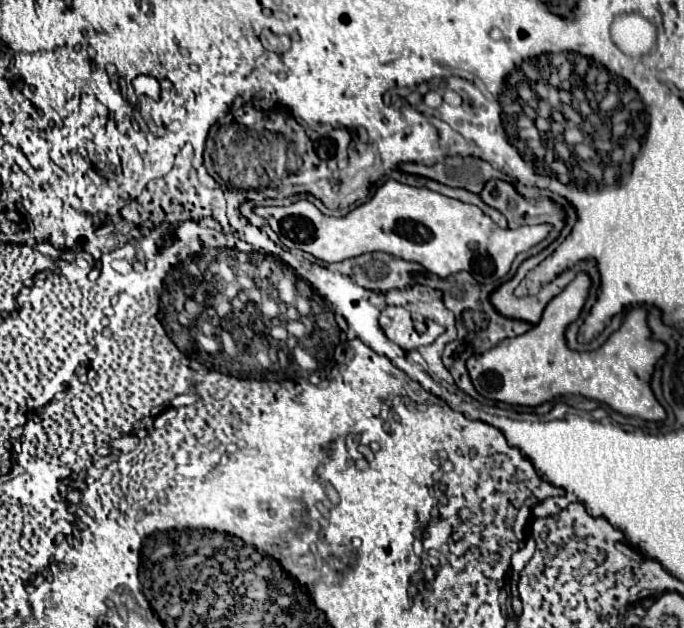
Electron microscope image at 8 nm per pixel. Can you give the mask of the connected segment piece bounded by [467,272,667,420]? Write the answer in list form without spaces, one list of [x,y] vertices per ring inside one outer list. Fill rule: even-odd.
[[[579,272],[575,280],[549,302],[539,324],[527,334],[505,338],[485,354],[471,356],[467,370],[475,388],[493,400],[521,406],[539,406],[551,402],[563,394],[581,394],[597,402],[609,404],[623,416],[639,416],[643,420],[665,420],[665,408],[657,402],[651,390],[651,378],[655,364],[665,356],[667,346],[653,340],[651,328],[647,326],[647,310],[632,308],[623,320],[623,326],[613,332],[607,341],[595,352],[573,352],[567,346],[565,330],[581,314],[589,298],[591,278]]]

